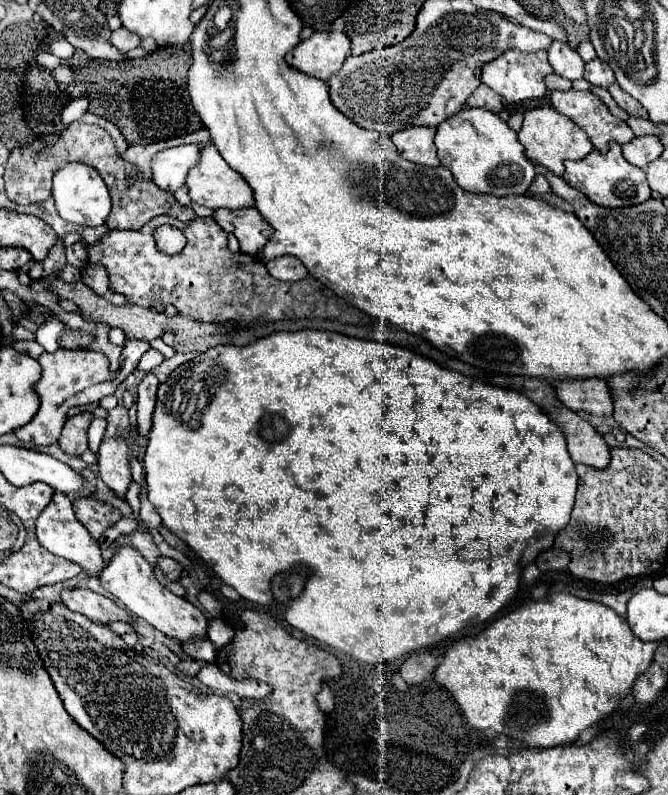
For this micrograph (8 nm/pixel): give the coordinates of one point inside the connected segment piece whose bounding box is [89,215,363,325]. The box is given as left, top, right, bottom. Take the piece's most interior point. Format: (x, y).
(205, 281)

